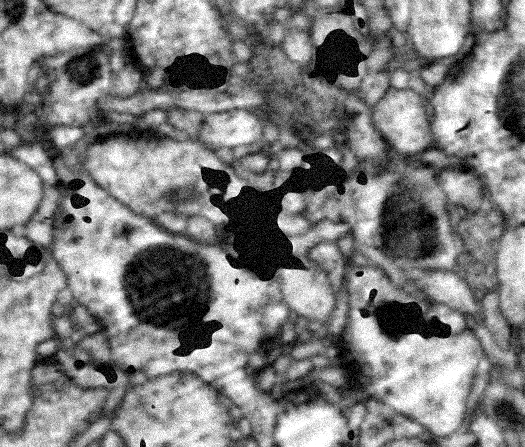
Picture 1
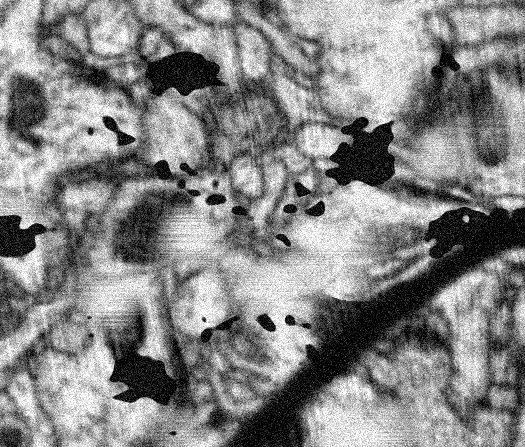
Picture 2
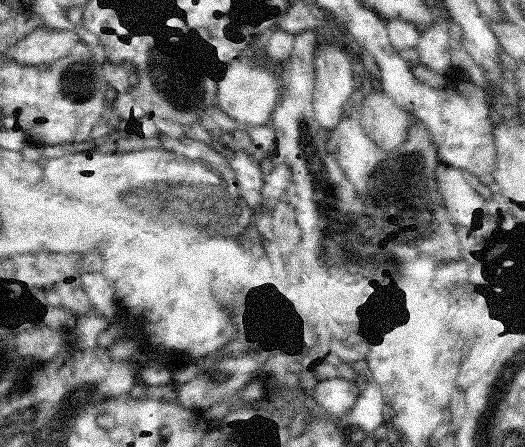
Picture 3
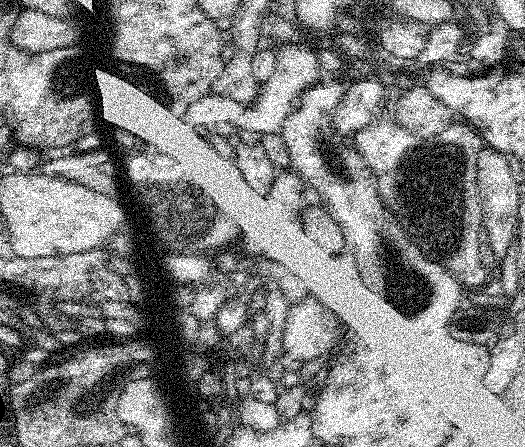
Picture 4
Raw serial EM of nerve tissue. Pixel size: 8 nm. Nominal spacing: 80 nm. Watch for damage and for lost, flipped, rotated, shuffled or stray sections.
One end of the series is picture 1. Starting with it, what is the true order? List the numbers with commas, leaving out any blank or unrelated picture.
1, 2, 4, 3

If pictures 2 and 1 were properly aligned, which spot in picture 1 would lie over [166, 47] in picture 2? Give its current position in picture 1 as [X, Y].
[386, 60]

